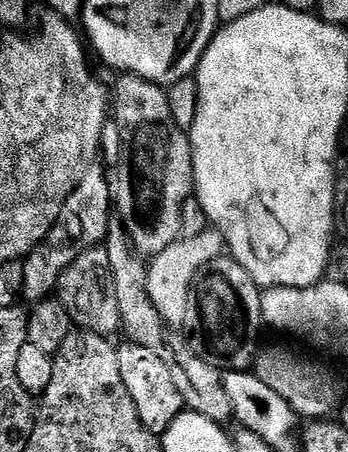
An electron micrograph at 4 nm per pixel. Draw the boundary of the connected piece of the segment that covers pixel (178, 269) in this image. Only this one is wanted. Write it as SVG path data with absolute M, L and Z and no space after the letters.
M209 228L198 236L183 236L177 238L170 248L158 252L147 263L150 275L150 289L154 306L158 308L158 316L166 320L166 324L173 328L180 328L188 321L190 312L190 288L194 284L194 276L210 264L210 260L221 257L225 253L226 243L223 235L215 228Z

